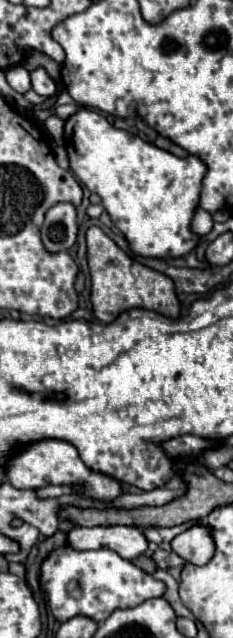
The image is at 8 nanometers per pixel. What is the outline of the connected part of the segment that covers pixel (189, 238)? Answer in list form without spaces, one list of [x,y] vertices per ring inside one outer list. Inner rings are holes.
[[[79,109],[67,121],[71,137],[65,137],[69,167],[91,193],[101,197],[113,225],[125,235],[131,251],[149,259],[177,259],[189,255],[199,235],[191,231],[191,219],[199,207],[201,181],[207,167],[199,157],[175,157],[127,131],[115,129],[101,113]]]

